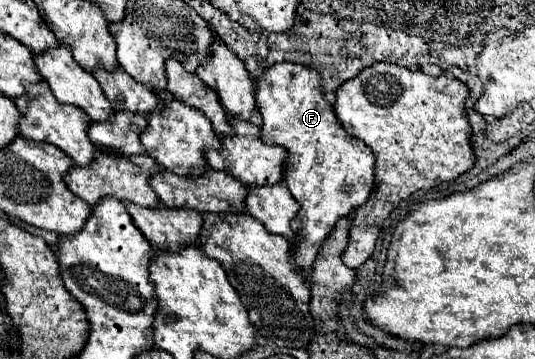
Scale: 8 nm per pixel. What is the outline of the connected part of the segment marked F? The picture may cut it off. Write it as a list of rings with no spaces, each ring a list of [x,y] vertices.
[[[277,63],[261,71],[255,91],[255,101],[263,117],[261,139],[271,145],[283,145],[291,153],[285,179],[291,195],[301,205],[293,229],[303,241],[291,247],[295,251],[293,265],[301,271],[311,269],[323,241],[331,235],[335,221],[363,205],[375,187],[373,151],[343,129],[333,105],[325,101],[321,83],[323,77],[307,65]]]

